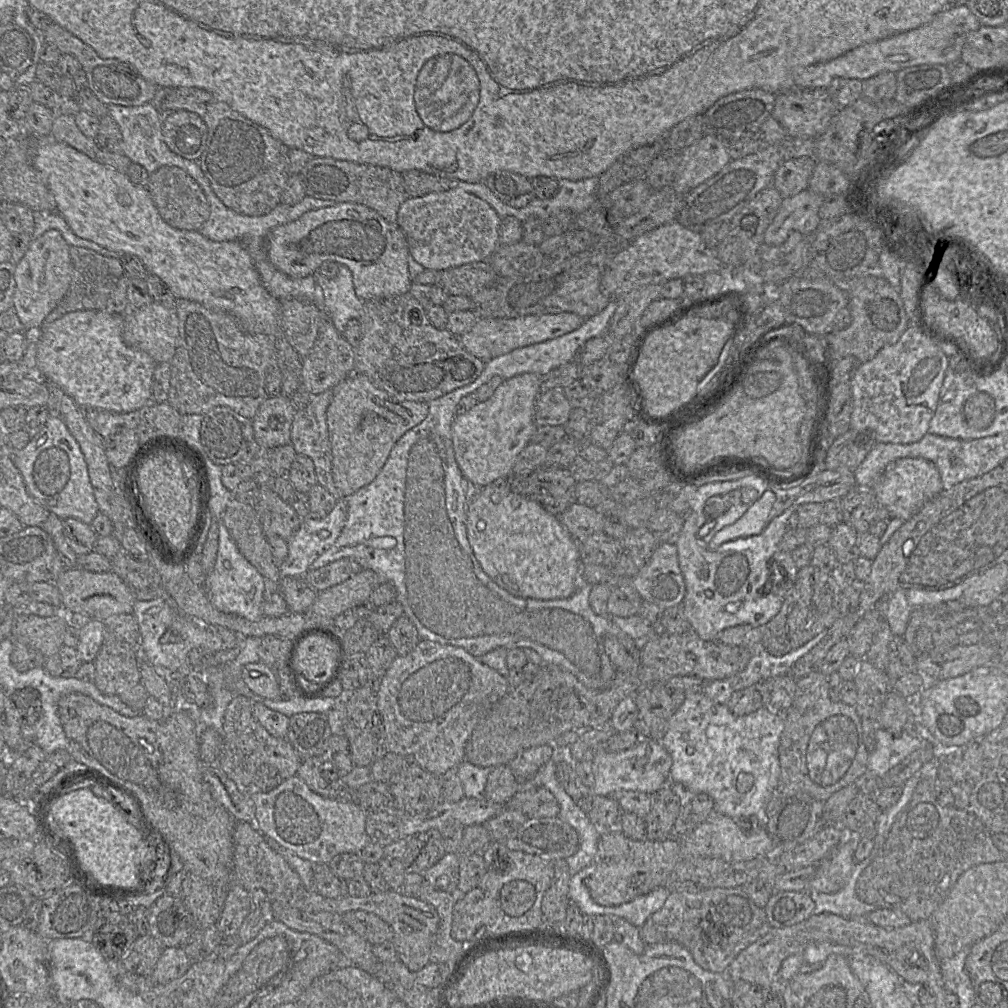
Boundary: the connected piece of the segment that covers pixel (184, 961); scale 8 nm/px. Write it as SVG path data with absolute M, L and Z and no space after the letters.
M182 947L163 948L150 979L157 984L167 984L182 977L191 964Z

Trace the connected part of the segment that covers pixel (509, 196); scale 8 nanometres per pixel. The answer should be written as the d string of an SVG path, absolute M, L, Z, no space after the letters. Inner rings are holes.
M514 172L491 173L483 183L504 204L513 208L523 208L535 199L531 180Z

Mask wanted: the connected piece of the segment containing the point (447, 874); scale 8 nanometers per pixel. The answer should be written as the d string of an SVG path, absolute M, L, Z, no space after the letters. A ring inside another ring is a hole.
M446 853L436 864L424 873L426 880L439 891L453 892L459 883L459 854Z

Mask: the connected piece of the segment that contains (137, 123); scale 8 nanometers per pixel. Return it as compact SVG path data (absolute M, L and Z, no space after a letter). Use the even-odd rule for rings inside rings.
M151 102L133 107L115 104L107 106L108 114L116 121L122 133L122 153L132 162L142 165L150 174L164 165L177 166L185 172L186 169L199 166L197 161L185 159L177 156L173 151L167 150L162 134L162 118L164 114L161 114Z

